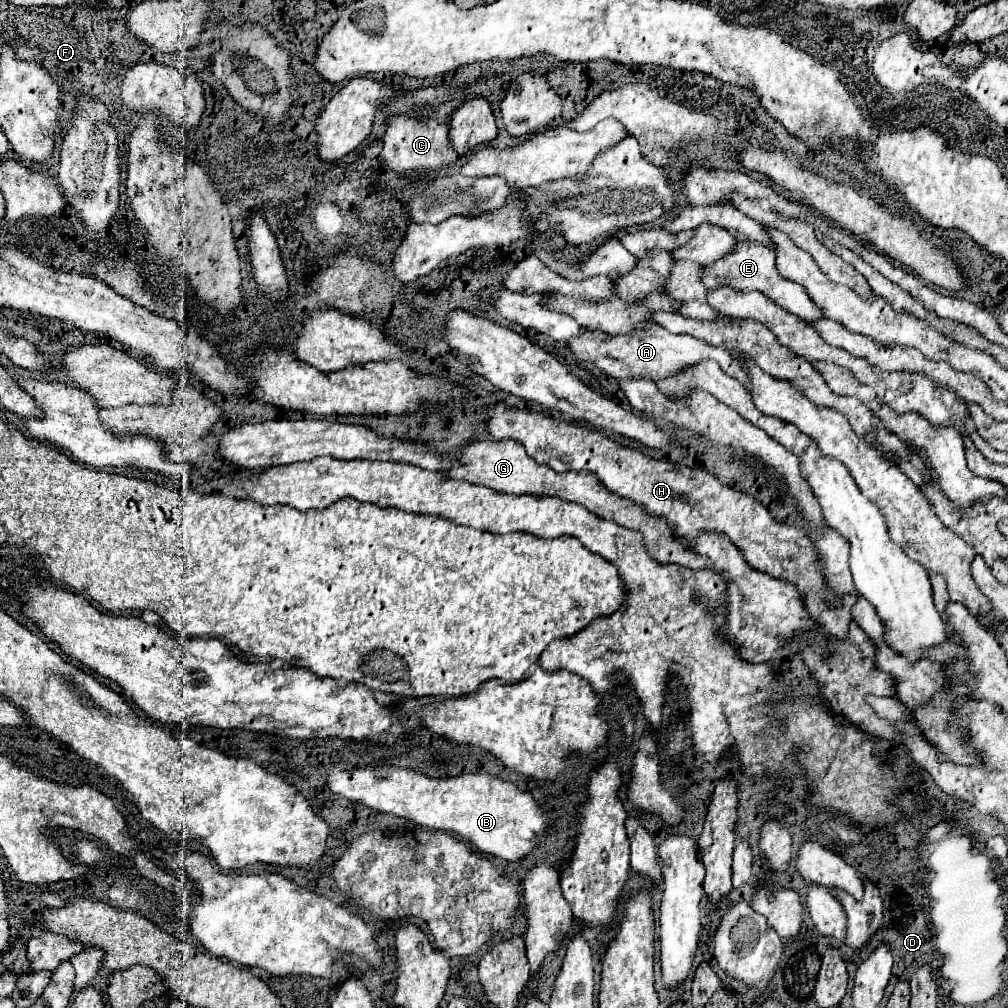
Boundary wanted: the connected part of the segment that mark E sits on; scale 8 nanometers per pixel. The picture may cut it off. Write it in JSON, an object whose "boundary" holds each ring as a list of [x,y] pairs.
{"boundary":[[[738,243],[726,257],[722,257],[714,265],[706,267],[704,285],[708,285],[708,289],[730,287],[734,291],[760,291],[766,297],[770,297],[776,305],[786,309],[788,313],[794,313],[806,321],[816,323],[818,319],[824,319],[824,313],[820,311],[820,307],[816,307],[816,303],[812,303],[812,299],[804,291],[804,287],[780,277],[780,273],[776,271],[776,253],[758,243]]]}

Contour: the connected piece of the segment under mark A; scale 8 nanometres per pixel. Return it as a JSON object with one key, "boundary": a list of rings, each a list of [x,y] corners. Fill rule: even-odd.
{"boundary":[[[648,325],[640,331],[634,331],[630,337],[626,337],[626,335],[610,337],[610,335],[604,335],[602,331],[588,331],[588,339],[572,339],[572,343],[568,343],[568,345],[572,347],[572,351],[580,359],[596,363],[600,369],[604,369],[608,375],[612,375],[616,379],[658,381],[664,377],[678,375],[678,373],[694,367],[706,359],[712,359],[726,371],[726,375],[738,379],[744,387],[750,387],[750,377],[746,375],[742,365],[728,351],[720,351],[716,347],[710,347],[708,343],[704,343],[696,337],[690,337],[690,335],[668,333],[660,325]]]}

